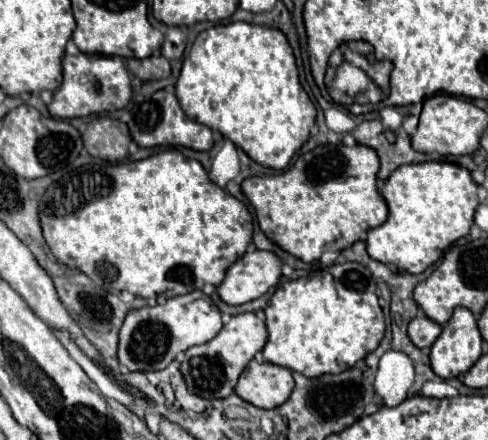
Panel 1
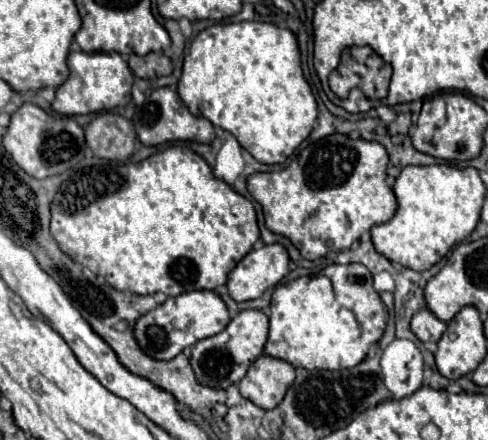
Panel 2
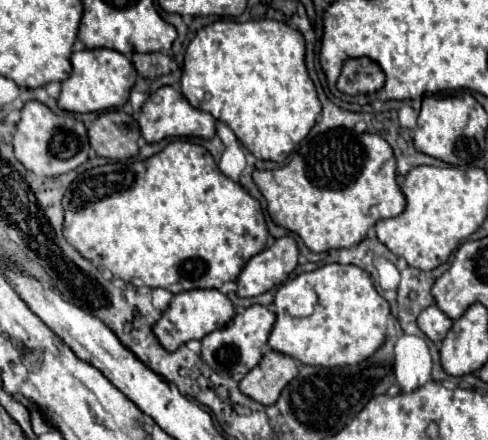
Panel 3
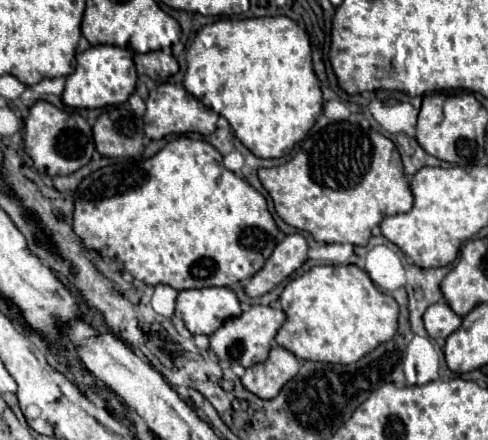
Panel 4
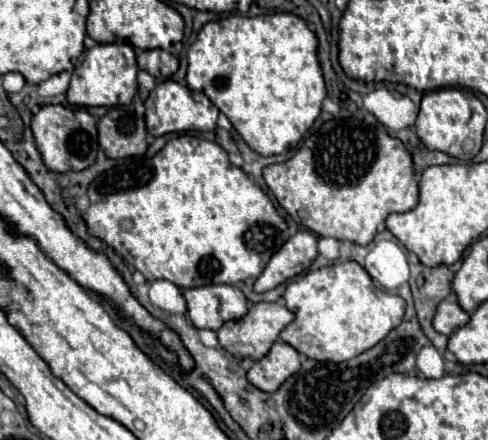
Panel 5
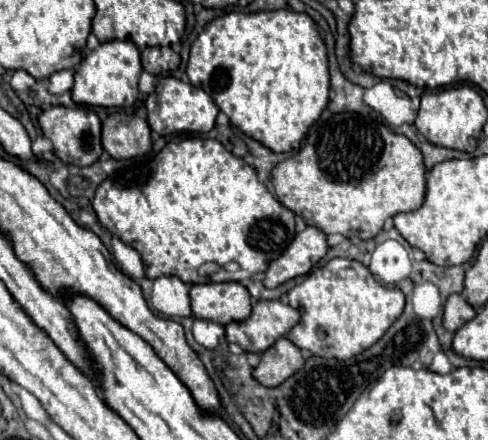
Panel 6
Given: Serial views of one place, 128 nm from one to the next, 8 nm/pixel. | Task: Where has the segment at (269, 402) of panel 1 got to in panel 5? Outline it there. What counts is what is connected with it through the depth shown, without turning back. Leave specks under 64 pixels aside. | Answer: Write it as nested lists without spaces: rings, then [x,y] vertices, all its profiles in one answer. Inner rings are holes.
[[[276,342],[270,352],[252,364],[248,382],[262,392],[276,392],[286,378],[300,370],[300,354],[286,342]]]

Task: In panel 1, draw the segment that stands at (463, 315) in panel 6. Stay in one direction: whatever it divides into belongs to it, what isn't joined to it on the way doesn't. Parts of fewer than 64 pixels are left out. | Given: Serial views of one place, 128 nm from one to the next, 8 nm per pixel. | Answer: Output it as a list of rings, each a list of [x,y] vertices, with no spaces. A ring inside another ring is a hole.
[[[416,316],[410,324],[408,324],[408,336],[412,340],[414,346],[418,346],[420,350],[430,348],[434,344],[434,340],[440,336],[442,326],[432,322],[426,316]]]

